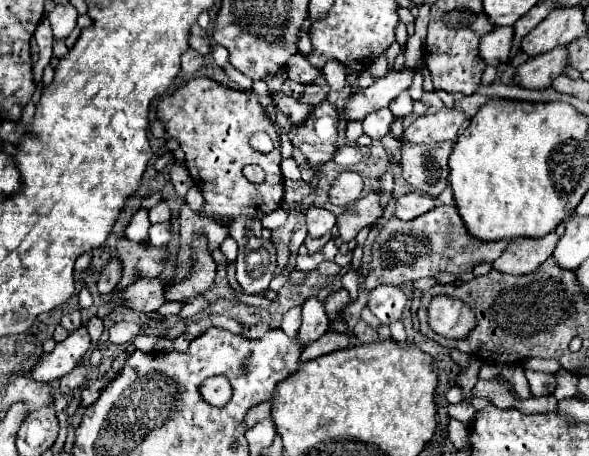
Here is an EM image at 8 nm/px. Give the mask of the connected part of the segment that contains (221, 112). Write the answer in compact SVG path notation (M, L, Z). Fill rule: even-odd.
M195 78L191 82L187 82L183 88L179 88L175 94L163 98L157 106L157 116L165 126L165 132L171 138L177 138L181 144L181 150L185 152L185 164L191 172L191 178L195 180L195 184L201 188L203 196L205 196L205 204L201 212L192 211L186 203L181 207L179 214L179 252L177 252L177 262L173 268L173 276L169 278L169 284L179 284L185 278L189 278L191 270L193 270L193 240L199 236L207 238L207 250L219 250L221 242L229 236L229 226L227 222L223 222L225 218L231 216L249 216L249 218L261 218L265 214L271 214L273 210L277 210L283 202L283 174L281 174L281 150L279 150L279 132L275 132L275 126L271 126L269 120L265 120L263 116L263 106L259 104L259 100L255 98L253 92L243 92L243 90L233 90L225 84L219 84L215 80L209 78ZM255 132L267 132L275 144L275 148L267 154L257 152L249 146L249 138ZM245 164L259 164L265 170L265 182L263 184L253 184L249 182L243 174L241 168Z

